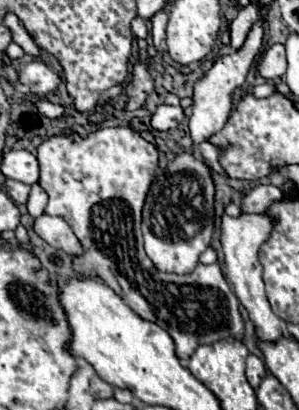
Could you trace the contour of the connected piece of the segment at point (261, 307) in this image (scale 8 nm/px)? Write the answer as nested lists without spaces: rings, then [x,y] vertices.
[[[224,213],[220,227],[222,227],[220,243],[222,243],[222,251],[224,251],[224,261],[226,261],[226,277],[234,285],[234,291],[236,291],[240,303],[246,307],[246,311],[256,327],[256,335],[264,341],[276,341],[282,335],[280,319],[272,313],[270,303],[266,301],[264,281],[262,281],[262,265],[258,261],[258,249],[268,239],[268,235],[272,231],[272,221],[264,213],[240,215],[240,217],[230,217]]]

